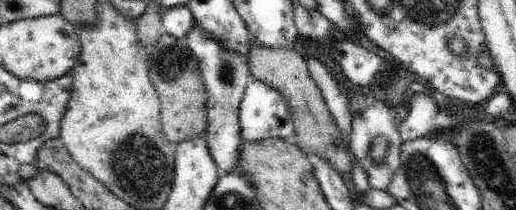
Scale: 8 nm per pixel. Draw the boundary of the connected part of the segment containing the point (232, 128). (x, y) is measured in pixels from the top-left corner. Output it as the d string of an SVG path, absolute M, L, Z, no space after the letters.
M195 25L183 41L198 61L204 79L208 97L206 101L208 128L205 139L213 161L216 163L218 175L222 178L237 171L240 163L243 139L240 136L238 117L240 103L244 98L244 91L249 84L248 79L251 77L251 73L248 62L242 55L225 51L223 45L217 40L211 39L208 33Z

